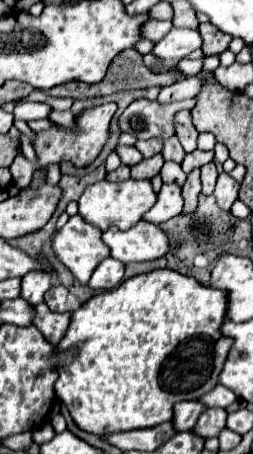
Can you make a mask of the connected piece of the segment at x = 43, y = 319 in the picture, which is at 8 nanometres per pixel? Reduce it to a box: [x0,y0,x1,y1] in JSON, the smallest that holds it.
[34,302,70,344]

